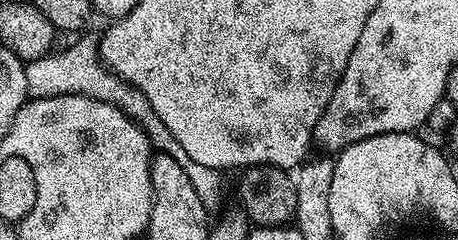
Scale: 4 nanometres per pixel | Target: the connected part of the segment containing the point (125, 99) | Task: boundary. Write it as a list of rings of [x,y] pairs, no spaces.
[[[87,31],[77,40],[79,41],[69,49],[26,62],[24,75],[29,97],[31,99],[53,98],[71,94],[111,103],[112,106],[127,114],[143,130],[150,146],[156,152],[169,153],[171,159],[175,159],[175,163],[179,163],[179,167],[183,167],[183,171],[187,171],[187,179],[191,179],[191,187],[195,187],[195,192],[199,195],[199,203],[203,203],[205,210],[213,211],[213,209],[219,208],[225,201],[225,189],[221,186],[222,174],[211,167],[203,167],[203,163],[191,159],[191,155],[179,143],[179,139],[175,139],[175,135],[171,135],[171,131],[167,131],[163,119],[159,119],[159,115],[155,115],[151,103],[147,103],[147,95],[143,95],[143,91],[134,87],[132,82],[123,80],[99,60],[100,36],[98,34],[91,35]]]

